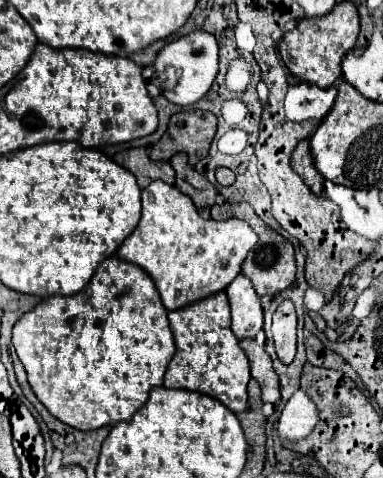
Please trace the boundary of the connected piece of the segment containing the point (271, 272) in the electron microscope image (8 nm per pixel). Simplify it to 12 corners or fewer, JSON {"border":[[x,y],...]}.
{"border":[[250,204],[212,206],[214,220],[240,218],[258,234],[242,274],[258,296],[296,278],[294,246]]}

